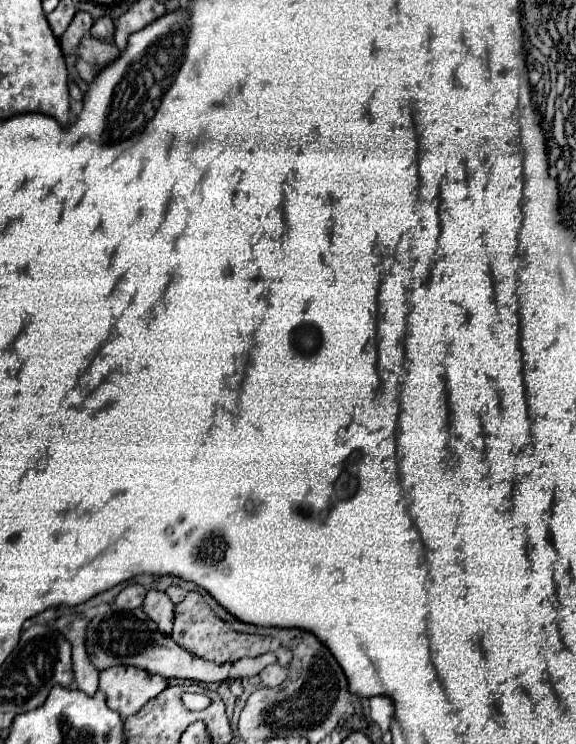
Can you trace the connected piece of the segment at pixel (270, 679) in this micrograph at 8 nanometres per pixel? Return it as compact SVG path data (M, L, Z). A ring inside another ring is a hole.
M269 665L269 667L265 667L265 669L259 673L259 677L261 677L261 683L263 683L263 685L267 685L267 687L277 687L277 685L281 685L281 683L285 681L287 673L289 673L287 667Z

